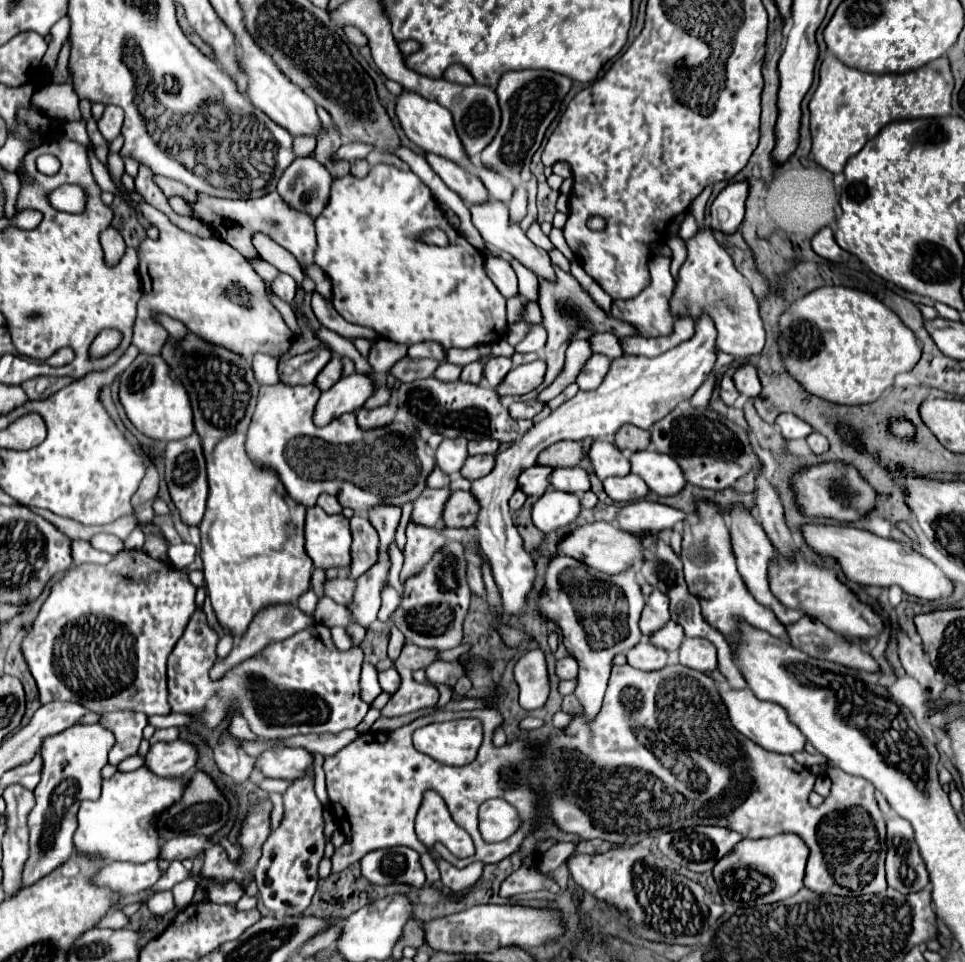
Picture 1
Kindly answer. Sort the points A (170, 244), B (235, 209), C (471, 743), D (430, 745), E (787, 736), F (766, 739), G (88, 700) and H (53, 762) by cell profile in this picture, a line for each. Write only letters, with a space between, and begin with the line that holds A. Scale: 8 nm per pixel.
A
B
C D
E F
G
H

